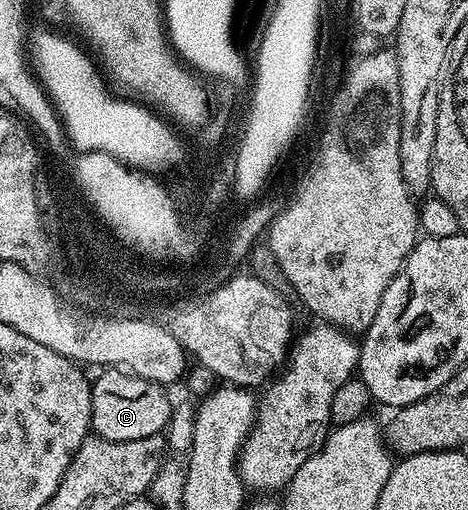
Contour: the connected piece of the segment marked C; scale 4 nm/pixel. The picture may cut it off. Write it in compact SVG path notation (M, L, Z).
M105 368L98 374L101 375L91 382L91 430L96 437L106 438L108 442L143 440L161 434L168 427L169 417L173 415L173 402L166 387L120 368Z

